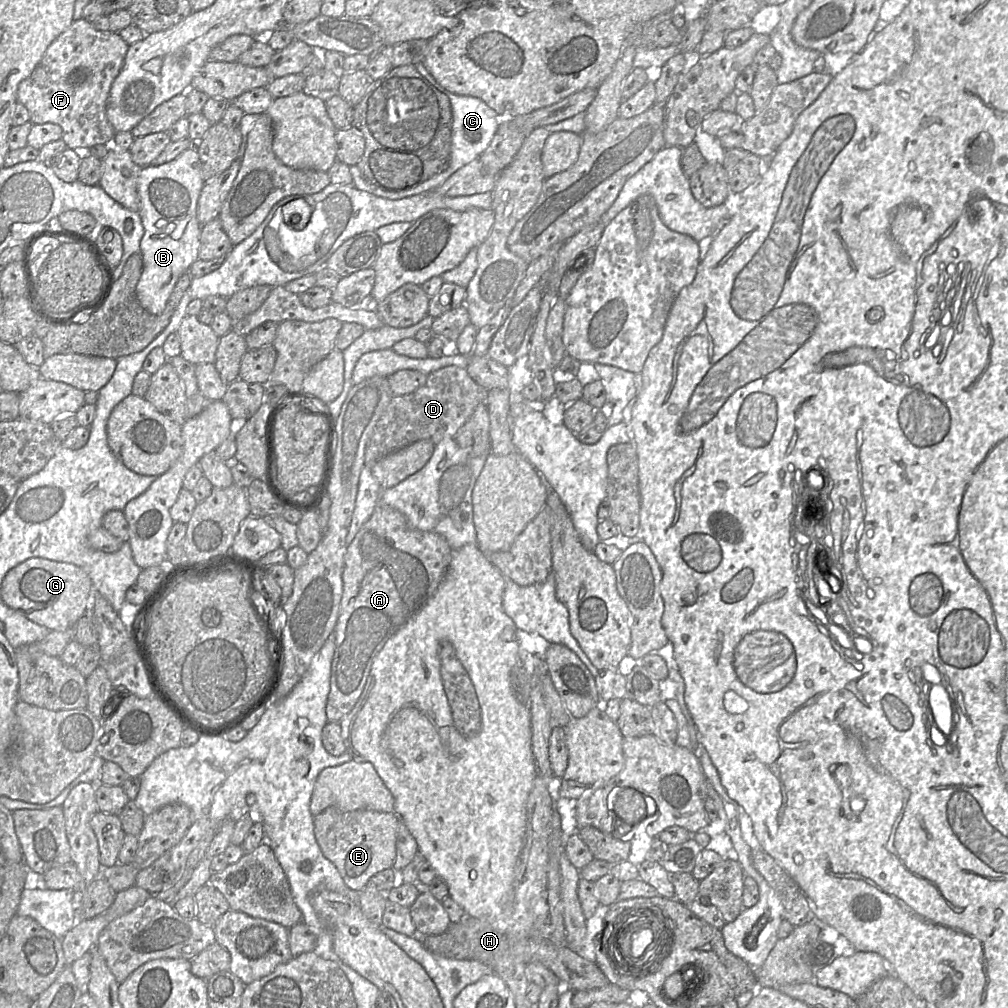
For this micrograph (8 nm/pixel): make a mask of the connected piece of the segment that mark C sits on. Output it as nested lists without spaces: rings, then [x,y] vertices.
[[[422,63],[415,64],[414,67],[430,84],[447,95],[450,100],[452,108],[451,161],[449,167],[444,172],[421,183],[421,189],[419,184],[408,190],[403,190],[407,191],[408,195],[404,196],[404,198],[435,190],[460,168],[466,166],[474,159],[479,158],[480,154],[490,144],[502,120],[498,114],[481,99],[469,95],[457,95],[446,90],[436,81]]]

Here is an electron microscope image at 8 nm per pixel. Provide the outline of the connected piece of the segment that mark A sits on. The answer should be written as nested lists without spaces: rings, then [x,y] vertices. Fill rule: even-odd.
[[[378,502],[345,554],[343,593],[334,628],[335,651],[326,703],[328,722],[339,722],[353,709],[363,693],[375,657],[387,640],[415,616],[436,592],[448,569],[452,552],[443,536],[415,528],[400,511]]]

